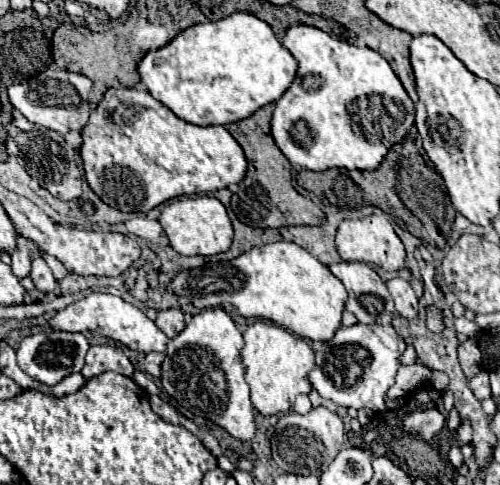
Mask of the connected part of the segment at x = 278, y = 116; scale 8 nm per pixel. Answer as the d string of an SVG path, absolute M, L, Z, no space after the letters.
M310 25L290 27L282 39L282 45L298 61L298 73L294 83L276 103L272 115L272 137L278 149L292 165L300 165L310 171L326 171L332 167L360 171L376 169L388 153L388 147L402 141L414 125L414 103L388 61L368 47L354 47L348 41L330 37L326 31Z

